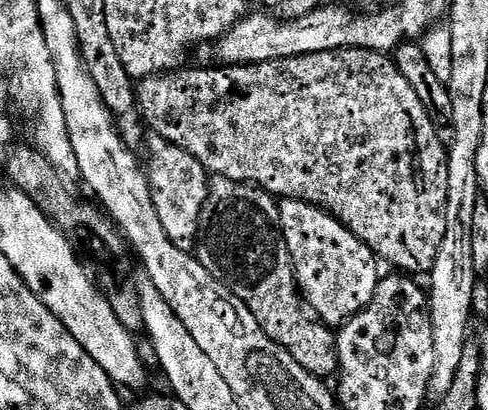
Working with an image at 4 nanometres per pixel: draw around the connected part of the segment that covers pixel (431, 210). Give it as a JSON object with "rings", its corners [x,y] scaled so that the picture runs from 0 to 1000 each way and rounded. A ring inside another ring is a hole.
{"rings":[[[676,122],[650,127],[633,137],[600,137],[557,151],[514,156],[510,161],[457,161],[449,171],[383,171],[369,166],[357,176],[316,180],[311,190],[295,190],[283,202],[281,237],[285,273],[309,327],[326,327],[338,341],[363,351],[387,380],[404,388],[422,410],[426,427],[445,434],[467,434],[480,444],[504,444],[545,463],[574,485],[609,483],[615,493],[631,493],[672,512],[678,524],[715,566],[723,566],[766,617],[768,627],[811,649],[811,661],[832,663],[842,673],[873,671],[889,649],[898,605],[912,578],[914,561],[914,463],[920,459],[920,420],[916,417],[918,359],[900,339],[891,307],[883,300],[885,271],[846,224],[846,205],[822,185],[807,149],[791,129],[775,122]]]}

